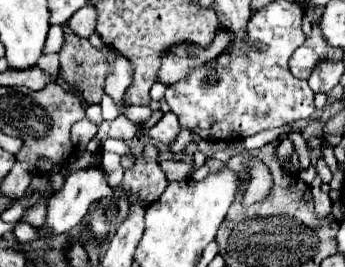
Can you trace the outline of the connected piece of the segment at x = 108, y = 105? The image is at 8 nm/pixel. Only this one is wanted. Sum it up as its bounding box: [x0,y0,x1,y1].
[100,94,118,120]

